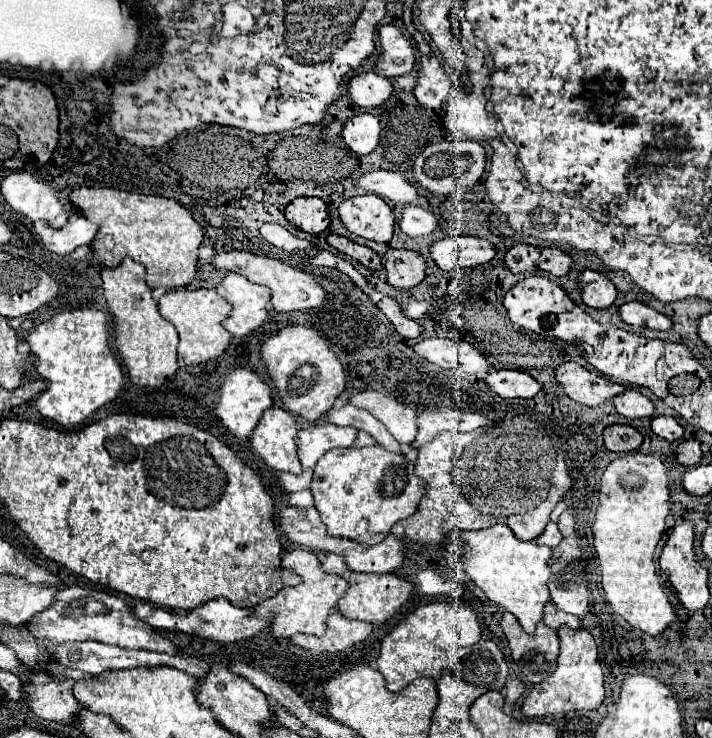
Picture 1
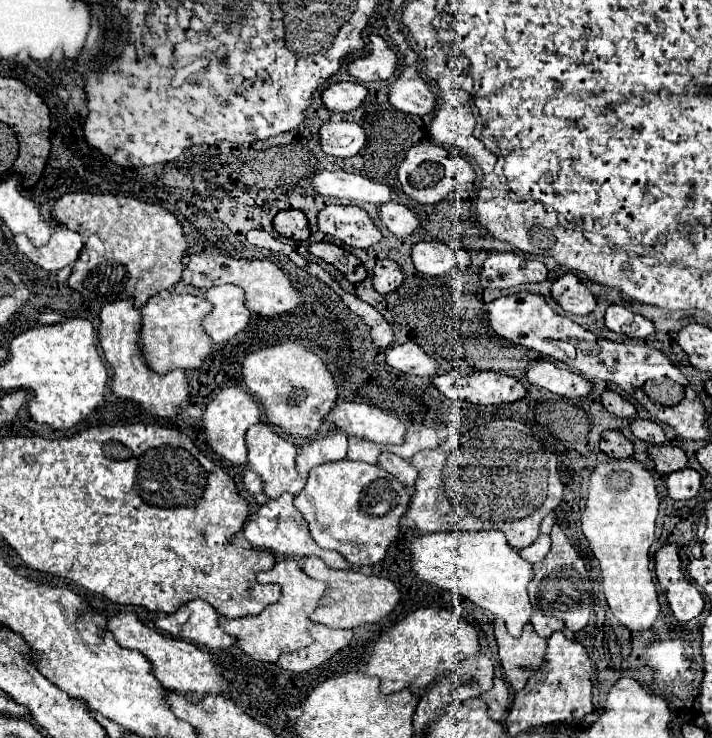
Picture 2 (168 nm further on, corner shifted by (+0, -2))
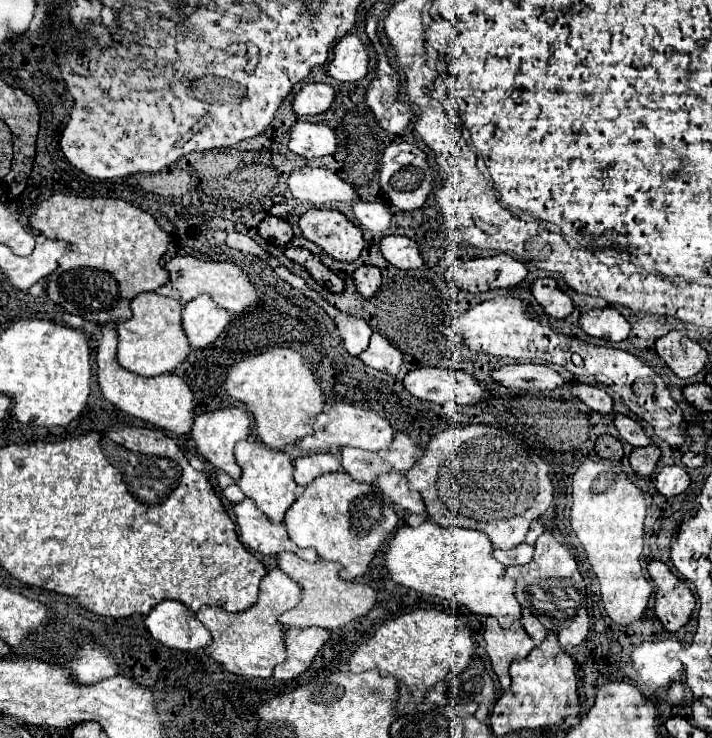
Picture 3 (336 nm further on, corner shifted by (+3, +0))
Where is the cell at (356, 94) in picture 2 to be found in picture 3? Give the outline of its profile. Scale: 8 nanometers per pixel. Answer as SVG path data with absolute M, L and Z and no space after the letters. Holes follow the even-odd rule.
M307 83L291 101L293 113L297 117L303 115L317 115L329 109L329 105L333 103L335 93L333 87L325 85L325 83Z

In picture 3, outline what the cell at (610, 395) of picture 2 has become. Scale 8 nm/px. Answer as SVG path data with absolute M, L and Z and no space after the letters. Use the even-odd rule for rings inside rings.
M575 385L571 387L571 395L579 401L583 401L589 409L601 413L601 415L609 415L613 411L613 401L611 397L599 389L599 387L591 387L591 385Z

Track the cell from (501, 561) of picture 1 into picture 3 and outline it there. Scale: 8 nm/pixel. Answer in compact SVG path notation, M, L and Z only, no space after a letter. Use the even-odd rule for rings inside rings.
M423 521L419 527L401 527L395 531L395 535L389 539L387 549L385 549L385 559L383 567L387 569L389 577L403 587L409 587L419 593L435 595L447 601L455 601L465 605L469 611L477 615L487 615L495 617L503 627L509 627L513 621L521 619L521 605L513 595L513 579L505 577L505 567L491 557L493 545L487 539L485 533L471 531L471 529L449 529L449 527L439 527L433 521Z

